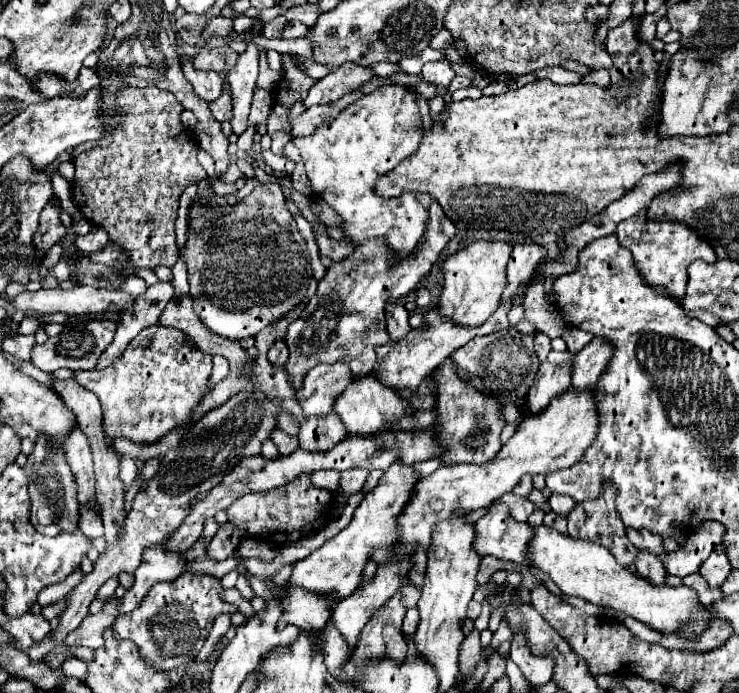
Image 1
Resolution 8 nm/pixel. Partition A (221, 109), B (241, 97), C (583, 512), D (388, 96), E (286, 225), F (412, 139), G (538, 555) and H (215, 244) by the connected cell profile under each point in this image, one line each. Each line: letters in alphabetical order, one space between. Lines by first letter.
A
B
C
D F
E H
G

